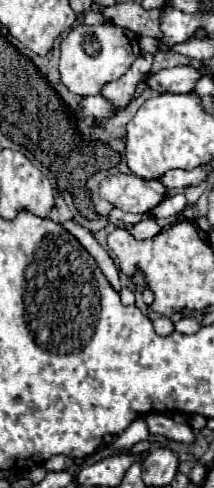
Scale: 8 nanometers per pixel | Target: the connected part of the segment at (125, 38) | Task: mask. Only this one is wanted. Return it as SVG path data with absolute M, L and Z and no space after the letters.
M102 23L96 27L78 25L60 43L60 75L62 83L80 97L100 95L102 87L110 81L120 79L134 59L140 55L138 37L130 31L118 29L112 23Z

